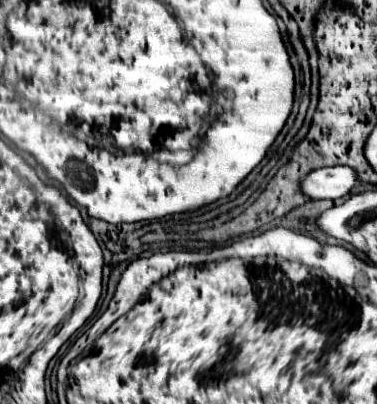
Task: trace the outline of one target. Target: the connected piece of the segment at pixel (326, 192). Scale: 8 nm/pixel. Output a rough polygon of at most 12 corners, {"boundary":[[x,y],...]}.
{"boundary":[[349,166],[319,168],[303,178],[311,200],[337,200],[357,184]]}

